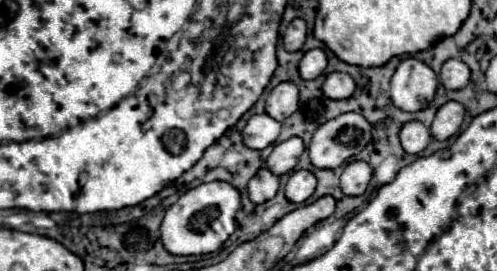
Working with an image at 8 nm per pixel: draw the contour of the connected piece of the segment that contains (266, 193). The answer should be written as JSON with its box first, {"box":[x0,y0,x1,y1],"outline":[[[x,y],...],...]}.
{"box":[249,168,279,204],"outline":[[[261,168],[249,182],[249,198],[253,204],[263,204],[271,200],[279,190],[279,178],[269,170]]]}

